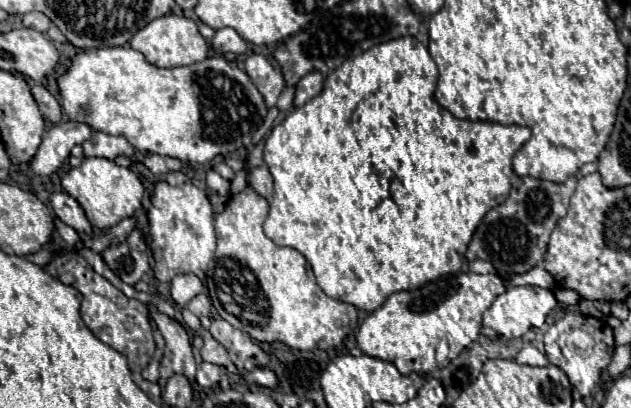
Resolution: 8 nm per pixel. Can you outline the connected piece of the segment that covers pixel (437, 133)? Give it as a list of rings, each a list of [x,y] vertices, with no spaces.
[[[402,36],[394,38],[382,44],[372,46],[360,56],[348,58],[342,66],[338,66],[334,72],[330,72],[324,80],[322,92],[306,102],[302,108],[296,108],[292,114],[288,114],[278,126],[274,126],[270,138],[264,146],[264,162],[272,170],[274,176],[274,196],[268,218],[264,222],[264,234],[278,246],[290,246],[304,254],[304,258],[310,262],[318,286],[336,300],[348,302],[356,306],[358,310],[372,312],[382,306],[384,298],[388,294],[400,292],[400,290],[416,290],[426,282],[432,282],[444,274],[454,274],[464,264],[464,254],[468,248],[468,242],[472,240],[472,234],[484,214],[490,208],[496,208],[500,202],[508,198],[510,192],[510,178],[514,175],[512,170],[512,158],[520,150],[524,142],[530,138],[528,126],[504,126],[498,122],[474,122],[474,120],[458,120],[454,118],[446,108],[442,108],[434,100],[434,90],[438,82],[438,68],[432,56],[428,54],[428,48],[414,36]]]

